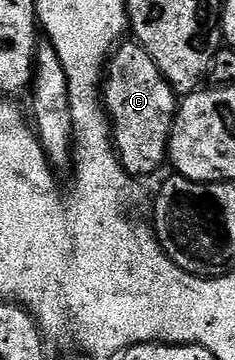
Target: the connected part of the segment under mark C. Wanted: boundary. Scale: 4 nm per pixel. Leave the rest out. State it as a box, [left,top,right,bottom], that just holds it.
[103,43,179,177]

